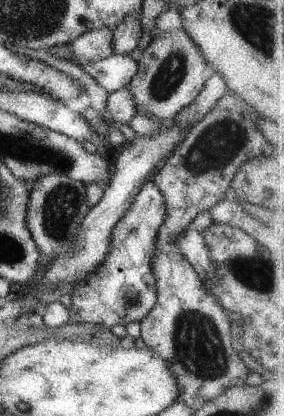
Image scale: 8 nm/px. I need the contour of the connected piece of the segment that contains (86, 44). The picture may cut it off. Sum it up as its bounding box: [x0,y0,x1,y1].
[67,28,113,62]

